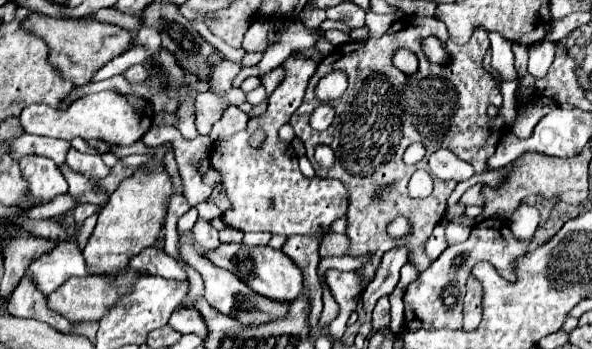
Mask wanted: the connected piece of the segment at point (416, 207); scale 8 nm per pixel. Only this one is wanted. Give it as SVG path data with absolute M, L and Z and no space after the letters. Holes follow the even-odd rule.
M409 16L397 20L381 38L343 44L319 62L317 72L309 82L305 100L291 118L291 126L295 134L303 140L307 148L307 158L313 164L317 176L333 176L349 188L345 234L351 244L347 254L353 258L369 256L369 262L365 262L357 270L365 278L363 282L365 288L373 280L383 254L391 248L406 245L405 248L409 250L407 260L417 268L417 272L423 272L431 264L431 260L425 254L425 242L429 240L433 228L445 214L447 198L455 188L455 180L433 178L435 188L429 198L409 196L407 182L417 168L427 170L429 152L435 152L437 148L453 150L455 156L459 160L469 162L475 168L475 172L483 172L487 158L493 156L497 142L501 140L501 136L495 136L495 132L505 130L505 118L501 114L503 94L499 90L499 84L481 66L487 48L489 48L489 38L481 26L473 30L473 36L465 46L457 46L451 42L447 26L439 18ZM427 36L437 36L445 44L445 48L451 48L451 62L447 62L445 66L435 66L425 58L421 50L421 40L425 40ZM399 48L407 48L419 58L419 70L415 74L407 76L393 66L393 56ZM333 70L343 70L349 78L349 86L339 100L331 102L337 114L329 130L317 132L309 126L309 116L317 108L317 98L313 90L317 82ZM427 78L439 78L439 80L427 80ZM489 104L495 104L499 108L495 118L489 118L485 112ZM413 142L421 142L427 150L427 156L415 166L405 166L403 152ZM319 144L333 148L335 152L333 168L323 168L315 162L313 152ZM393 182L395 186L387 186ZM397 214L403 214L413 222L413 236L395 240L385 234L385 226Z

